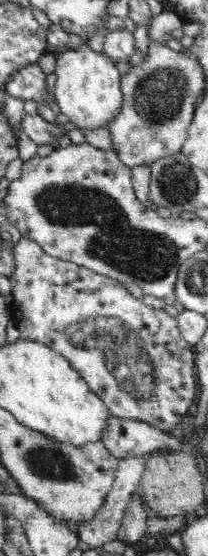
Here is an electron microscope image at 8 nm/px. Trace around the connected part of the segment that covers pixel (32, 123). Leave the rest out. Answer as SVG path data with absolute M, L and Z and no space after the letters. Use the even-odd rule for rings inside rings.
M27 113L22 129L38 146L55 145L54 149L57 149L59 139L63 137L63 129L67 131L66 135L70 135L73 126L64 118L50 122L43 119L39 113L35 116Z

